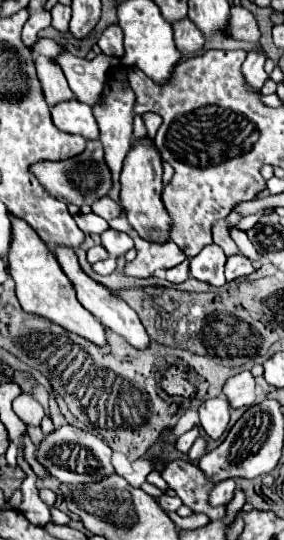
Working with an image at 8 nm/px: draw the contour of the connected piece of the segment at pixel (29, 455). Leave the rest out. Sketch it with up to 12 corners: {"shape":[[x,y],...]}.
{"shape":[[25,434],[22,445],[24,459],[39,477],[49,473],[37,463],[36,447]]}

